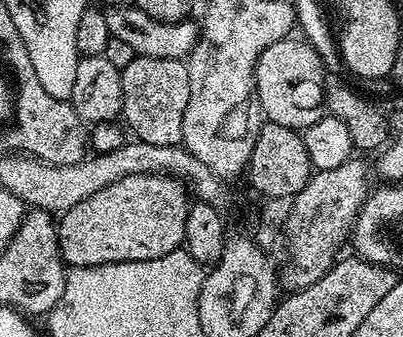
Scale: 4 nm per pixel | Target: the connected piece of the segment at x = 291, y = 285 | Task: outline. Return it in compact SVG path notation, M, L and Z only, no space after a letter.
M352 157L346 159L341 165L337 165L337 169L325 169L324 171L315 171L311 176L311 180L305 185L305 189L301 189L301 193L297 193L290 200L289 206L291 206L291 212L287 215L287 235L285 231L285 247L287 243L287 264L284 265L283 269L281 267L281 283L282 286L287 289L298 289L300 287L308 287L313 285L317 281L321 281L321 277L325 277L325 273L337 262L337 256L340 254L339 246L343 242L348 242L349 236L352 234L353 228L355 226L355 219L359 216L359 210L363 208L363 203L367 200L369 194L369 186L367 187L367 171L369 175L369 167L362 163L359 157Z

